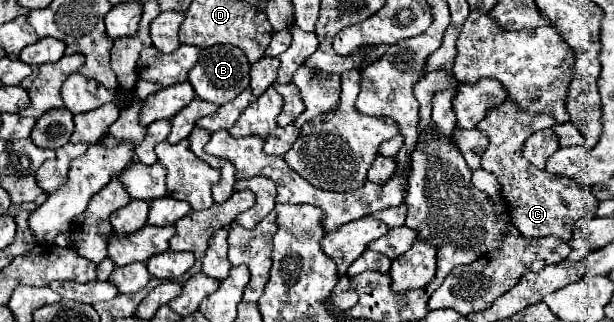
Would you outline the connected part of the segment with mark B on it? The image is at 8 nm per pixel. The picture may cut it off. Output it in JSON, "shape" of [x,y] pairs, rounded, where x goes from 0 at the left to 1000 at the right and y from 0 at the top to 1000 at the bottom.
{"shape":[[[345,140],[326,158],[322,196],[306,220],[306,252],[313,258],[319,295],[332,314],[345,314],[352,326],[365,326],[368,314],[381,307],[394,276],[407,258],[407,196],[401,189],[397,165],[381,140]]]}

